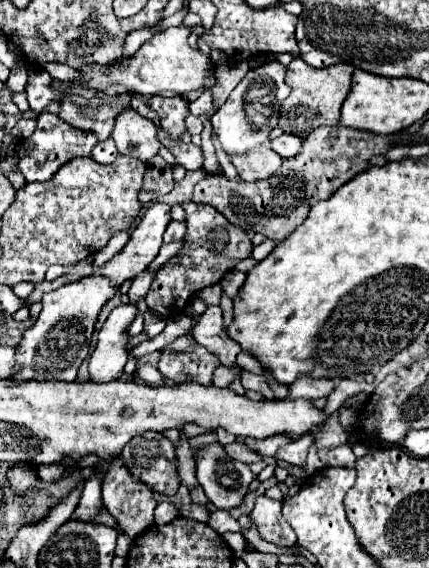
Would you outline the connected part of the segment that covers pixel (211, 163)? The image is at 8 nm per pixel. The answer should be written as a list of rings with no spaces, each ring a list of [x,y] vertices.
[[[201,116],[201,120],[203,120],[203,124],[205,124],[205,130],[201,132],[201,138],[203,138],[201,148],[203,148],[203,154],[205,154],[205,164],[203,164],[203,168],[207,170],[207,174],[217,174],[221,166],[219,166],[219,160],[217,160],[217,156],[215,156],[215,148],[213,148],[213,144],[211,144],[211,122],[207,120],[207,116]]]

